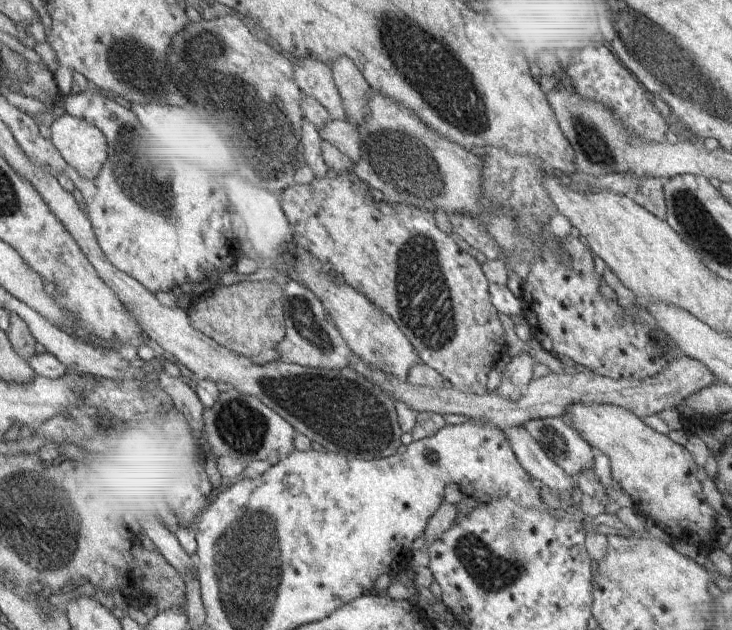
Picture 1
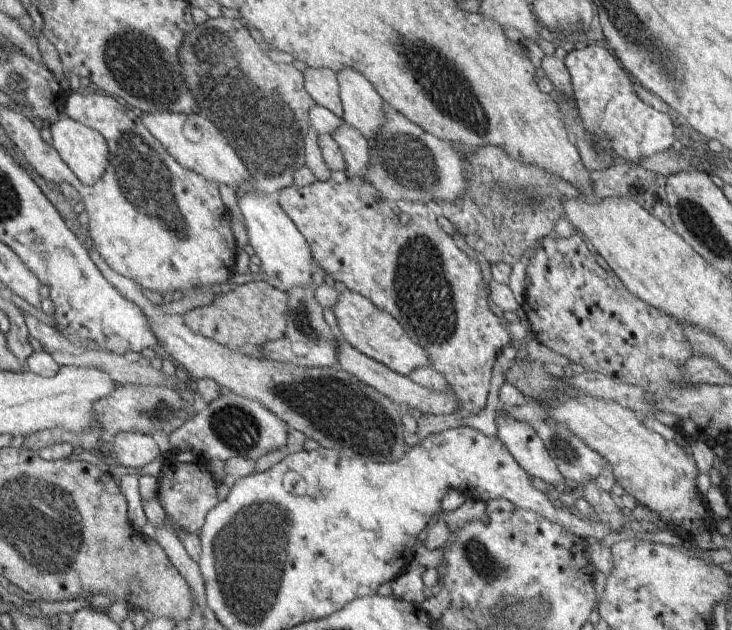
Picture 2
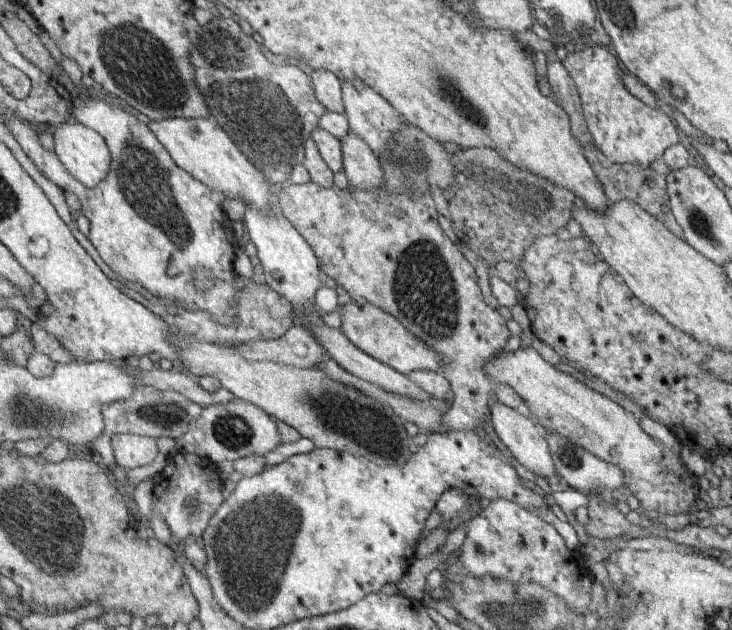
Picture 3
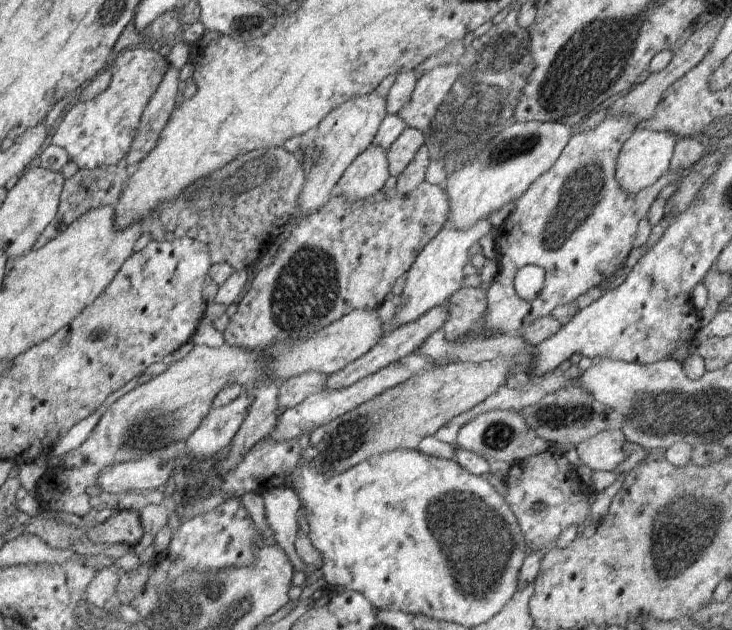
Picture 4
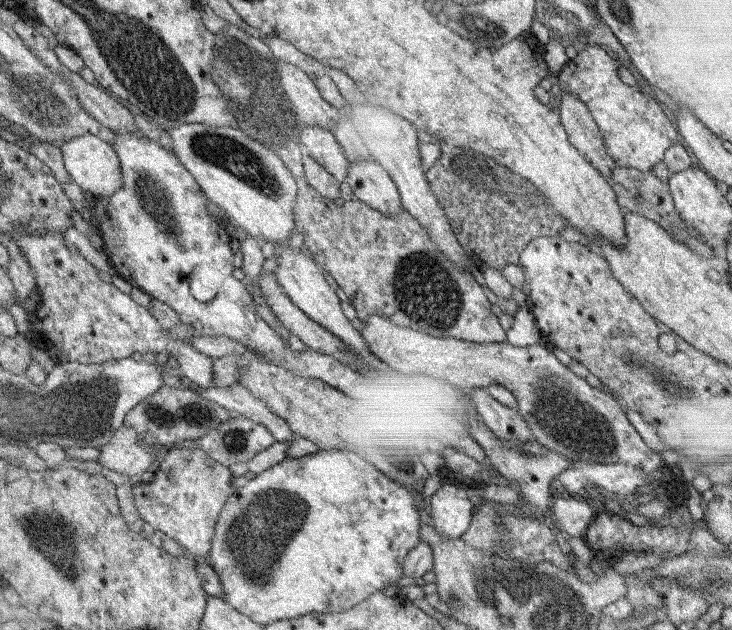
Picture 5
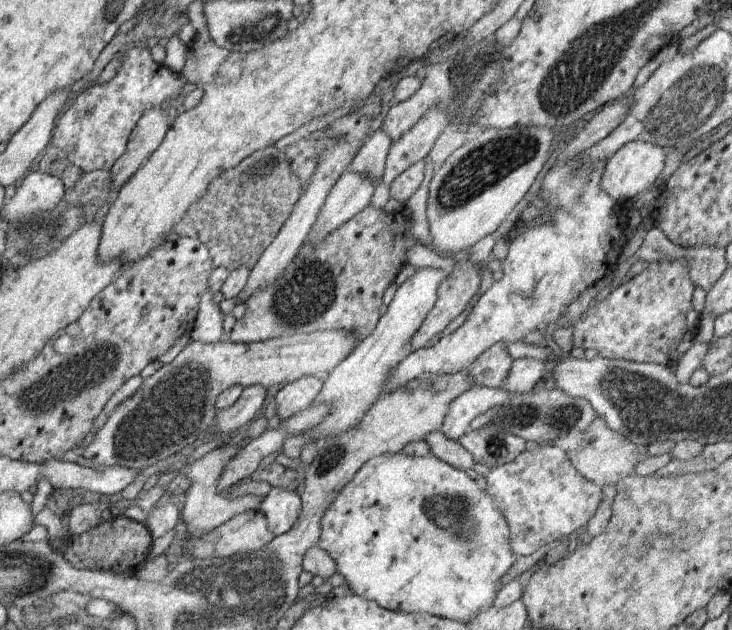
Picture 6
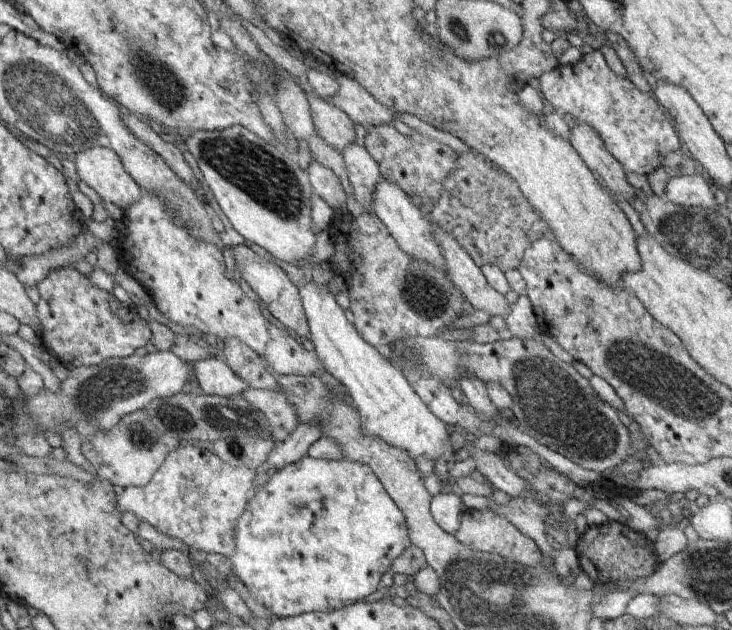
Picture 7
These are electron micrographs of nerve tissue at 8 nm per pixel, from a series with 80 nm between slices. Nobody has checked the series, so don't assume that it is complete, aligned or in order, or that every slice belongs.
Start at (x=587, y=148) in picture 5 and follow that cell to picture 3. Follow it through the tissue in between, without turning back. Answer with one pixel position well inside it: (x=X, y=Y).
(x=561, y=82)

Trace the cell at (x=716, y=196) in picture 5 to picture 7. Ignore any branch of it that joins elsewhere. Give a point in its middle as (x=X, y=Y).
(x=694, y=191)

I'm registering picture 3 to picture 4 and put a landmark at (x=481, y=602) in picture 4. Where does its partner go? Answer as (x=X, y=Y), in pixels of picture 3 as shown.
(x=250, y=602)

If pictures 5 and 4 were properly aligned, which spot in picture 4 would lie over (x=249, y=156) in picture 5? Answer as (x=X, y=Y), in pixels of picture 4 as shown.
(x=482, y=156)

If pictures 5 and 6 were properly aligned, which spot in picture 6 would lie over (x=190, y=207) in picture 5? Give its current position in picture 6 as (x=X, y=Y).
(x=541, y=207)

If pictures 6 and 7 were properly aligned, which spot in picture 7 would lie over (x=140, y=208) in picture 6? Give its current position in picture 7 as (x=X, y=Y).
(x=591, y=208)

